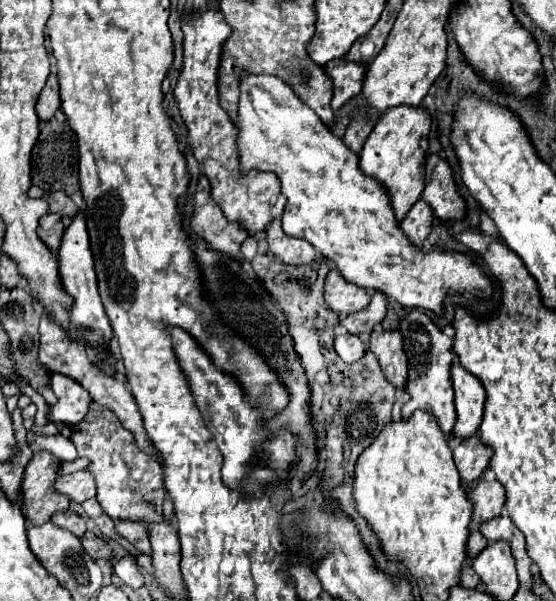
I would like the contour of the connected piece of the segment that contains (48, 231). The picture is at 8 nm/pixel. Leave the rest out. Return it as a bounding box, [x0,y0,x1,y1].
[37,213,63,251]

